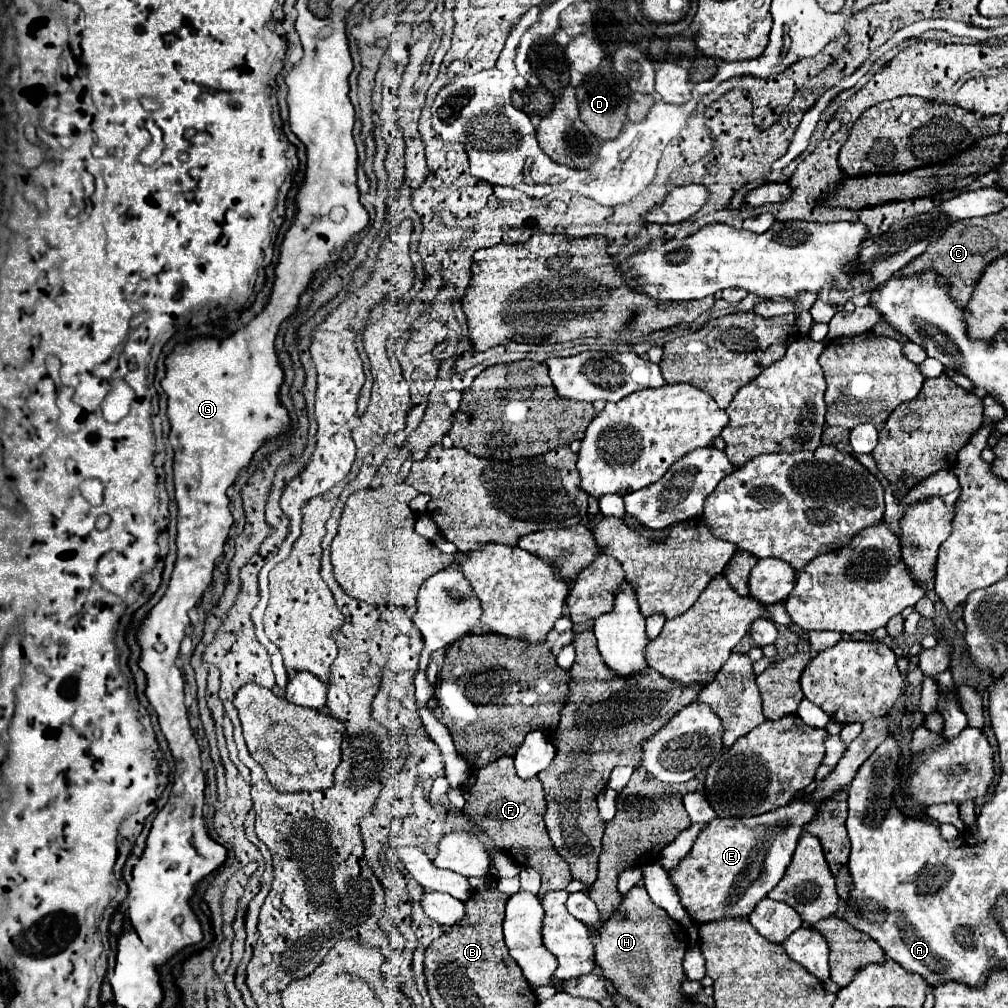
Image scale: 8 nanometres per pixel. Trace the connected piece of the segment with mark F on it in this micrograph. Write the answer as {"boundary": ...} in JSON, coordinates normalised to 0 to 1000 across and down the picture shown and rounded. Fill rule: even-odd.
{"boundary":[[[497,750],[489,758],[469,764],[463,776],[463,786],[461,780],[457,782],[457,786],[461,790],[459,806],[467,812],[467,815],[475,817],[491,833],[491,837],[501,841],[501,845],[517,861],[531,861],[537,867],[535,889],[547,883],[557,883],[566,875],[564,859],[553,847],[541,823],[541,815],[539,815],[541,792],[539,792],[539,780],[535,772],[517,774],[511,766],[509,752]]]}

